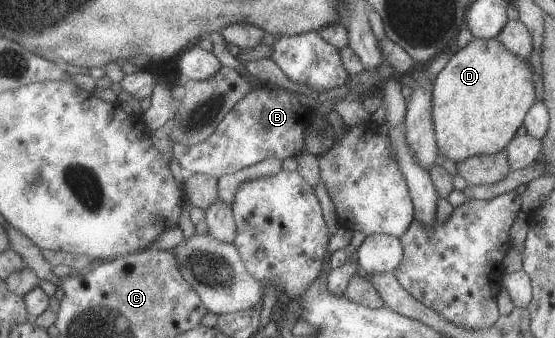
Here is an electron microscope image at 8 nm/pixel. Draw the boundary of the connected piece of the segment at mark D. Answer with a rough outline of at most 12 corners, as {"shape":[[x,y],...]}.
{"shape":[[497,37],[435,76],[439,158],[505,150],[536,102],[533,70]]}

